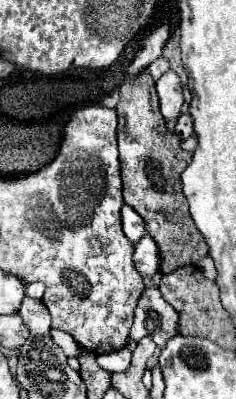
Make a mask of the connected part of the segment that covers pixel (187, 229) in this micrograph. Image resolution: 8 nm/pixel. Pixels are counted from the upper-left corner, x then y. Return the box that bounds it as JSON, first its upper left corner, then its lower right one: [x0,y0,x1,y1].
[117,70,209,274]

